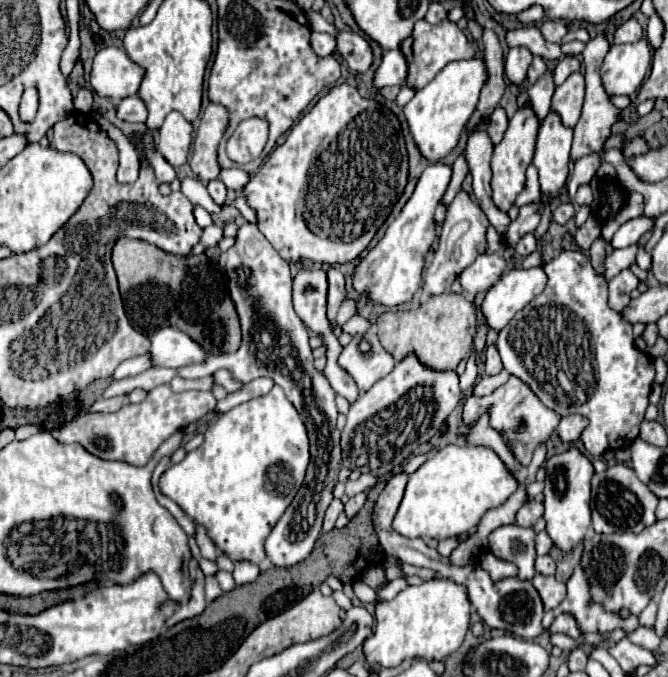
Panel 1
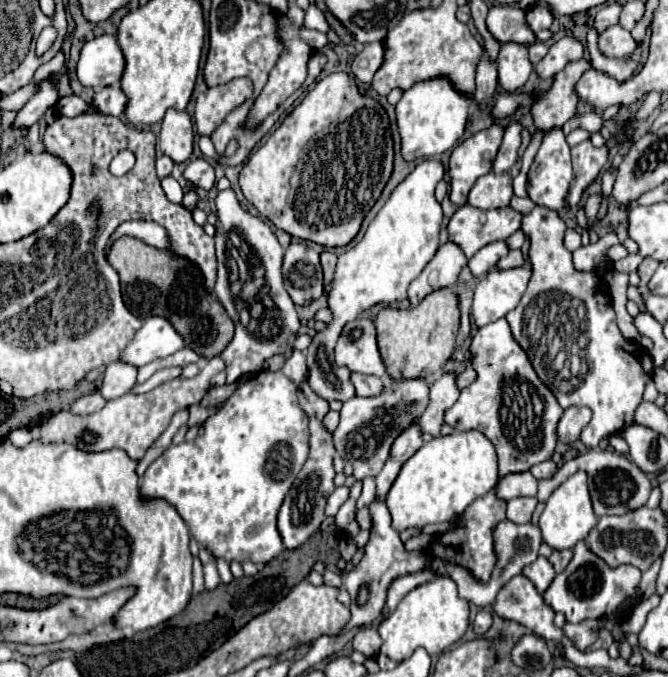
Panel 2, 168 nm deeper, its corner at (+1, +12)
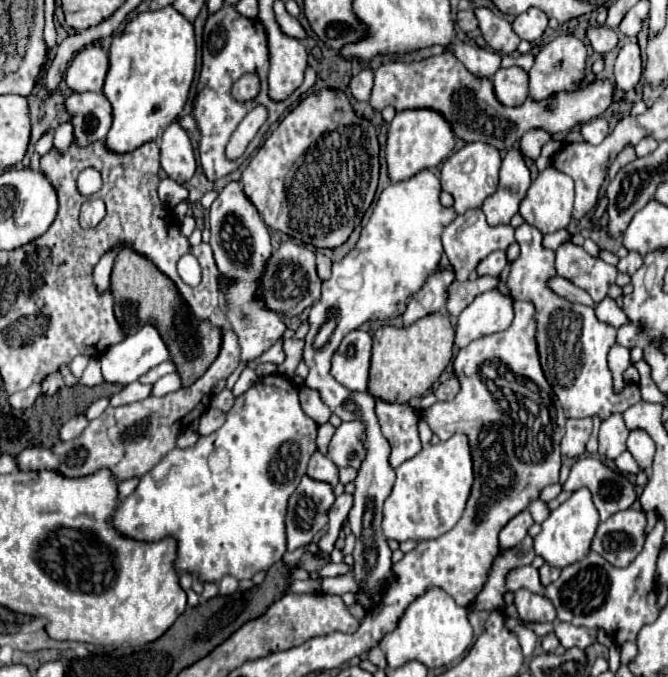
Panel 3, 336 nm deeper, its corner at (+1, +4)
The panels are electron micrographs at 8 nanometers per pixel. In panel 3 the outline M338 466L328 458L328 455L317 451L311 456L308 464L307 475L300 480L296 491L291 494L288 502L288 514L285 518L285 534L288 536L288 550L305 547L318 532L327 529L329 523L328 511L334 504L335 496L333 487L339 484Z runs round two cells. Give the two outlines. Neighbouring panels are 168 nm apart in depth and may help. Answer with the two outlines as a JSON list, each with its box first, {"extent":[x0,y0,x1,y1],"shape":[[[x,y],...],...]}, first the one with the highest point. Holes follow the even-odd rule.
[{"extent":[307,451,339,486],"shape":[[[317,451],[311,456],[307,469],[307,476],[314,480],[328,482],[330,486],[339,484],[338,466],[328,458],[328,455]]]},{"extent":[285,475,334,550],"shape":[[[304,475],[288,502],[285,518],[285,534],[288,550],[305,547],[318,532],[327,529],[328,511],[334,504],[333,486]]]}]

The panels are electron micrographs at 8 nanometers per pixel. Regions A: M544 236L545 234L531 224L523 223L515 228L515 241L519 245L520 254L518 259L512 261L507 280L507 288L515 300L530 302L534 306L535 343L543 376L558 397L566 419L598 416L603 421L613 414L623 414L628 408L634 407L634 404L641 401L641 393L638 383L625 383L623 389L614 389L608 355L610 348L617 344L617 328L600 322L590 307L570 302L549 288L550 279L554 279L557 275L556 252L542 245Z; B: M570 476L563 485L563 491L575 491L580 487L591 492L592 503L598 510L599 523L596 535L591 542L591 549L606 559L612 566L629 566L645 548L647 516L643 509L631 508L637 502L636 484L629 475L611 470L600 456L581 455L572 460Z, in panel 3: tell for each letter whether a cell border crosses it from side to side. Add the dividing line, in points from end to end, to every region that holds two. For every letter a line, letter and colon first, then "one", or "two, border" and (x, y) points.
A: one
B: two, border (630, 507), (614, 513), (601, 522)

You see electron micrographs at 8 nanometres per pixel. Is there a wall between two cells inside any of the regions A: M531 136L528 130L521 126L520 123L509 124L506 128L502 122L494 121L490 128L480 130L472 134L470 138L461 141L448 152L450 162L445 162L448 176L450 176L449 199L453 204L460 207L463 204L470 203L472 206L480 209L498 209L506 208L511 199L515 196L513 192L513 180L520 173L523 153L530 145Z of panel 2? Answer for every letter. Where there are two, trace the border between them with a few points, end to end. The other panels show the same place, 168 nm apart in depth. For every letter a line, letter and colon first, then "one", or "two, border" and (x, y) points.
A: two, border (505, 128), (490, 170), (469, 189), (468, 202)

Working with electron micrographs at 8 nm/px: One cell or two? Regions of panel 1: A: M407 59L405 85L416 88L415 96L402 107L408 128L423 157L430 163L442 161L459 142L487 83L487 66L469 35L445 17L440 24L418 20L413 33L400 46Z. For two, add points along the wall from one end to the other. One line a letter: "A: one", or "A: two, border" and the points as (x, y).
A: two, border (477, 53), (469, 58), (455, 59), (447, 63), (423, 87), (416, 89)

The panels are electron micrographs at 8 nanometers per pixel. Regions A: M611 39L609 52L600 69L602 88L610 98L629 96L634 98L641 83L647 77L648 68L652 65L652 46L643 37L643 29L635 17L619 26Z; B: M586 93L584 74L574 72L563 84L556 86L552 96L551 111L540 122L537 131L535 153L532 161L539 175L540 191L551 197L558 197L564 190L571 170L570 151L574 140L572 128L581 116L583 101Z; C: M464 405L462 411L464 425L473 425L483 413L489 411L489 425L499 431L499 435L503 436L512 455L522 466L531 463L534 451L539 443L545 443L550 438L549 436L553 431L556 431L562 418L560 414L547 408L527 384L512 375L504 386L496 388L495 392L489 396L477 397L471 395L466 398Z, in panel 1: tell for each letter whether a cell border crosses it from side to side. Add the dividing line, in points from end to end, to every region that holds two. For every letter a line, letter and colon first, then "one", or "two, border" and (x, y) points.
A: two, border (642, 37), (630, 43), (611, 43)
B: two, border (551, 110), (560, 120), (571, 129)
C: one

